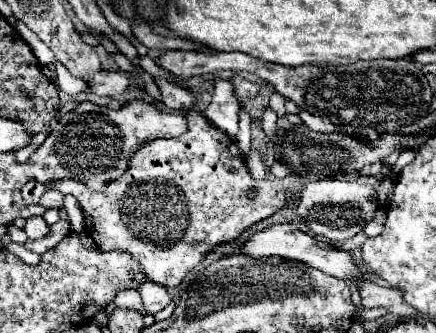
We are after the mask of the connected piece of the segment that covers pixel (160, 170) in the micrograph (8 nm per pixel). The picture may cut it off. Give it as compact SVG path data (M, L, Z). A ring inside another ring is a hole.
M189 111L185 115L187 131L173 139L155 139L143 145L129 163L129 169L121 179L111 181L105 191L89 191L75 179L63 179L59 183L43 185L33 181L24 185L21 195L26 204L36 204L47 189L57 189L63 193L71 193L85 215L85 231L93 237L99 249L103 251L125 251L129 253L143 269L143 273L163 287L177 287L183 283L185 275L217 245L237 239L247 227L269 217L279 207L283 207L285 193L277 181L253 181L243 159L239 157L237 141L229 135L223 135L219 129L207 123L199 111ZM255 189L257 197L253 201L247 199L247 191Z

